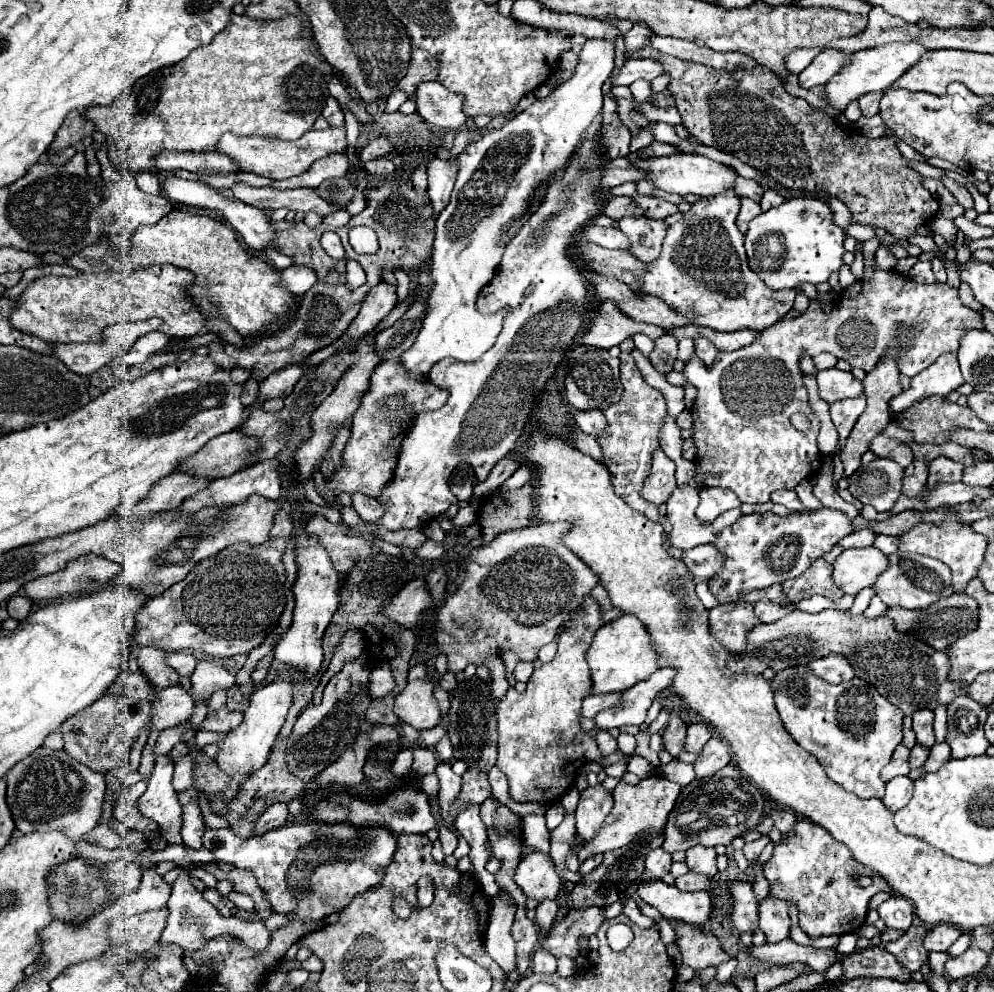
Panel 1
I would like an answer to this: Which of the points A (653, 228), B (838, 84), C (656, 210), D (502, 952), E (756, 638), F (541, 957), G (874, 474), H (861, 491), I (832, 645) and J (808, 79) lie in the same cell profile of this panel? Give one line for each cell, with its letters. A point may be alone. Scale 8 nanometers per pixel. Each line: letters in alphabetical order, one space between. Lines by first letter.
A
B
C
D
E I
F
G H
J

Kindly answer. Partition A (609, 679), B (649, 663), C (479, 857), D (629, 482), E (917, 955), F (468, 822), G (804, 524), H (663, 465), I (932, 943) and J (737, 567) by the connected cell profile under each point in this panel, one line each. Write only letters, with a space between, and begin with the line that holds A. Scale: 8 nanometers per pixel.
A B
C F
D
E
G J
H
I

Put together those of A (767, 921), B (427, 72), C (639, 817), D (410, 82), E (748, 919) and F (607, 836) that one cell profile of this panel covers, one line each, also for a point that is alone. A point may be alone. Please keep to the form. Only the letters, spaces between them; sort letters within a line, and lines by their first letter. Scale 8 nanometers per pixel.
A
B D
C F
E

